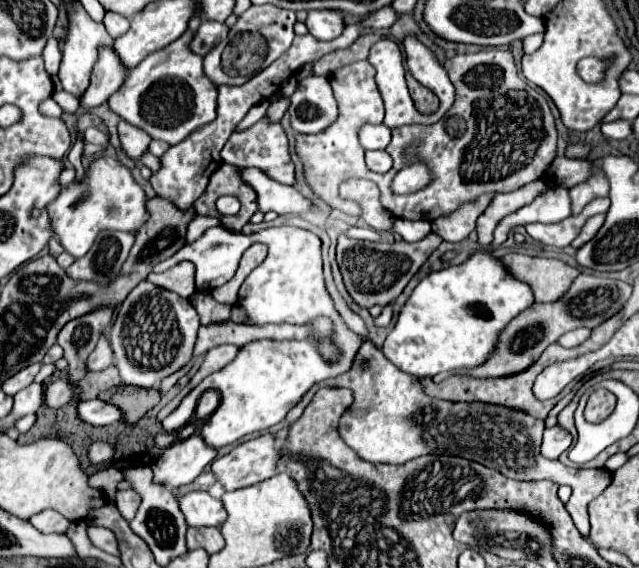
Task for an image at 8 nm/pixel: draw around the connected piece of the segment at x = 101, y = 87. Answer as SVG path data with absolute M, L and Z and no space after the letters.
M111 47L101 49L99 61L95 63L95 69L91 75L91 83L79 97L79 105L83 109L99 107L109 99L109 95L113 95L113 91L117 91L117 87L121 87L121 83L125 81L127 69L121 67L121 63L117 61L119 59L117 55L113 55Z

